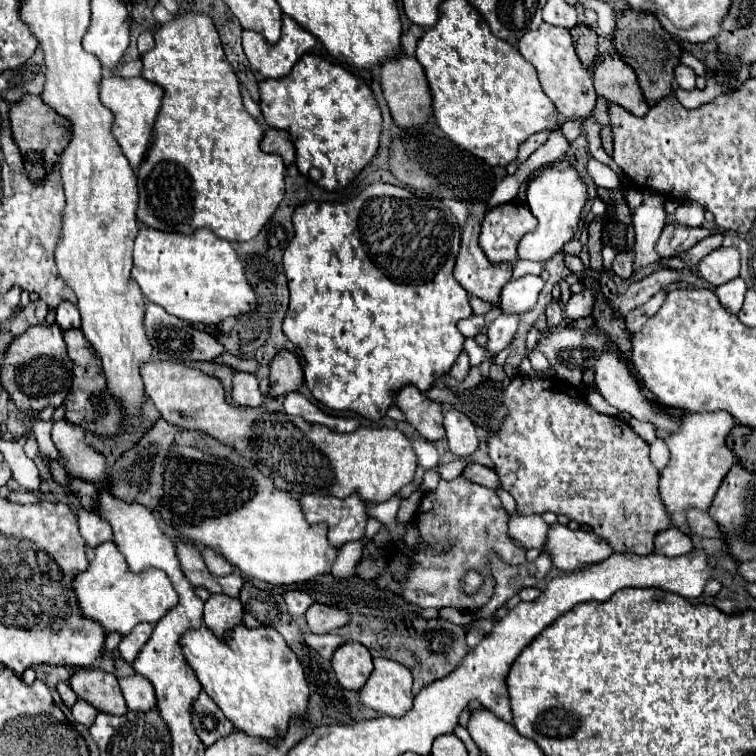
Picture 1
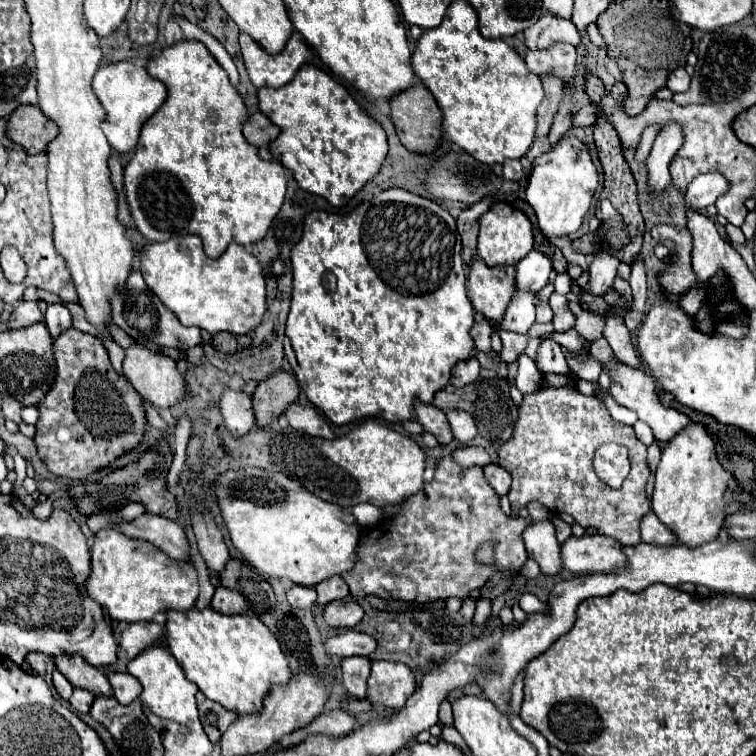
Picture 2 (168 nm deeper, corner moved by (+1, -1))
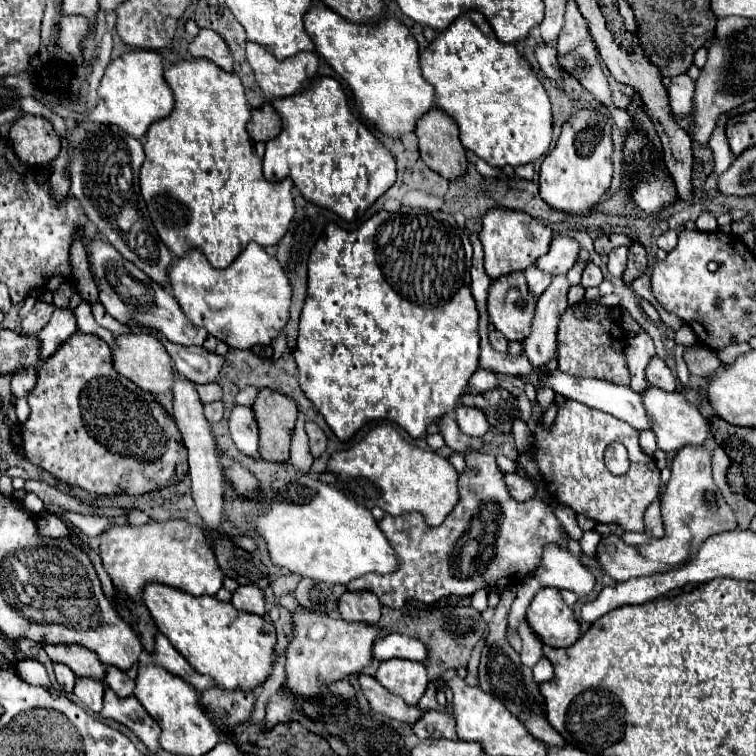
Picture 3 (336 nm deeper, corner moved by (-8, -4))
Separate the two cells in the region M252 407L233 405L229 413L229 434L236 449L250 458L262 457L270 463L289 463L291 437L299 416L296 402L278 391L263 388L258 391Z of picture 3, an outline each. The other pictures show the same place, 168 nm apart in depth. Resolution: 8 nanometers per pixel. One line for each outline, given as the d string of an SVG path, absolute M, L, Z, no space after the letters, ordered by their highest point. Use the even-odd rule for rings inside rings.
M268 388L257 395L251 409L259 430L259 457L270 463L289 463L291 437L299 416L296 402Z
M234 404L227 419L236 449L250 458L259 457L259 430L251 407Z

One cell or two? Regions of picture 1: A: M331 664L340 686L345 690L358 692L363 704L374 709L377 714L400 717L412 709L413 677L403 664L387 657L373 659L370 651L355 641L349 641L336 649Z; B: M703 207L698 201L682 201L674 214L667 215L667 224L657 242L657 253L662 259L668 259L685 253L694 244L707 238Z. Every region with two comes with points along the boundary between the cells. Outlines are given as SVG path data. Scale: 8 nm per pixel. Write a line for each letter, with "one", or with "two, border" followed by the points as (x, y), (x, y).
A: two, border (373, 659), (371, 671), (359, 691)
B: two, border (668, 222), (673, 220), (691, 226), (704, 226)

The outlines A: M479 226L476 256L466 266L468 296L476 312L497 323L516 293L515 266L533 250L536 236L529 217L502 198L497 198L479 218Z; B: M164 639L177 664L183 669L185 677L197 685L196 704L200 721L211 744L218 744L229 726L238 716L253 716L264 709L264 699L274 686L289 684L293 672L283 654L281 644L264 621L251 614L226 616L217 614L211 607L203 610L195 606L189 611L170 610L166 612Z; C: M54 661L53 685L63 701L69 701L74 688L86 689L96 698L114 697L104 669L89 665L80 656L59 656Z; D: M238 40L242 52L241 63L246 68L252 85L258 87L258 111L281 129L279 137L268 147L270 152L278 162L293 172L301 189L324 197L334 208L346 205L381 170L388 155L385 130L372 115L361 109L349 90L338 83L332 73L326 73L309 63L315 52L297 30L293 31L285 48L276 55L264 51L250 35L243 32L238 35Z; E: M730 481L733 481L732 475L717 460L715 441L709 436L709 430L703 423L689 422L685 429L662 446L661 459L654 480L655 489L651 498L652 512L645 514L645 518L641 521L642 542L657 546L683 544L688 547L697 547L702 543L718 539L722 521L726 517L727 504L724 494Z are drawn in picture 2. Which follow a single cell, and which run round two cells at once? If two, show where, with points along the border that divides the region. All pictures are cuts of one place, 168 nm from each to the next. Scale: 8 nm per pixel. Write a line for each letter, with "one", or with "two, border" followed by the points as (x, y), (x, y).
A: two, border (476, 256), (479, 256), (489, 266), (504, 264), (514, 266)
B: two, border (198, 691), (200, 690), (207, 697), (215, 700), (237, 716)
C: two, border (56, 667), (65, 677), (74, 687)
D: two, border (308, 63), (305, 63), (285, 84), (276, 88), (258, 88)
E: two, border (652, 511), (672, 532), (678, 543)

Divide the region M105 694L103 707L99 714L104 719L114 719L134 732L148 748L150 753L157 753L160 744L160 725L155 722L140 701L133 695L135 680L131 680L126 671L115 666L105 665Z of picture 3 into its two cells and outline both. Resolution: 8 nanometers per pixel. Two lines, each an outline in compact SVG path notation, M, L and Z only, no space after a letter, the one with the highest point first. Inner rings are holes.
M105 665L105 683L121 698L133 695L135 680L131 680L126 671L120 670L115 666Z
M105 688L103 707L99 714L104 719L114 719L127 726L146 745L150 753L155 754L161 748L160 725L150 717L134 695L121 698L110 688Z

